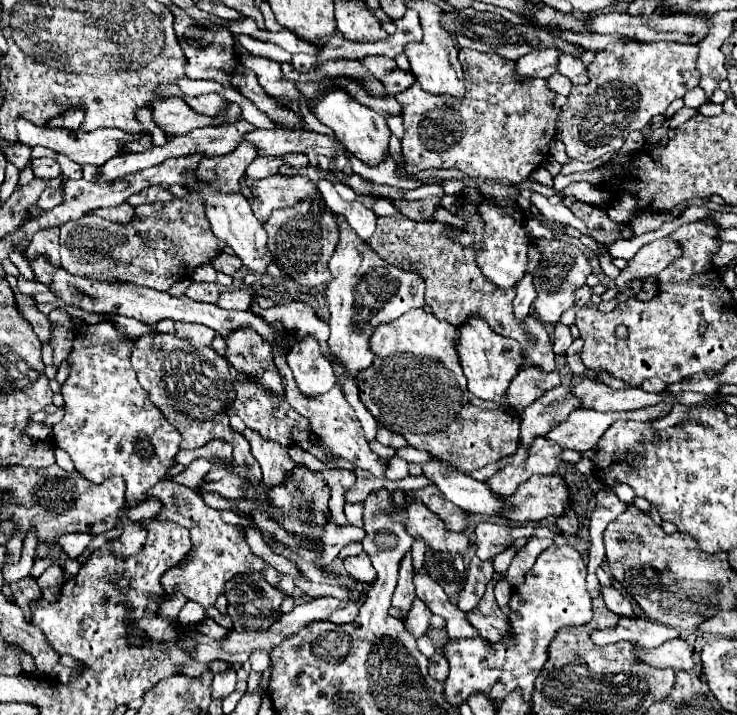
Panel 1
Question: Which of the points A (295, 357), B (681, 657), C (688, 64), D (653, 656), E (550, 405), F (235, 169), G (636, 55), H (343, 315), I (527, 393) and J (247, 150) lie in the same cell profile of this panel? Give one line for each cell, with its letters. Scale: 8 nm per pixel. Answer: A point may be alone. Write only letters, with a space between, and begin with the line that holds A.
A
B D
C G
E
F J
H
I

